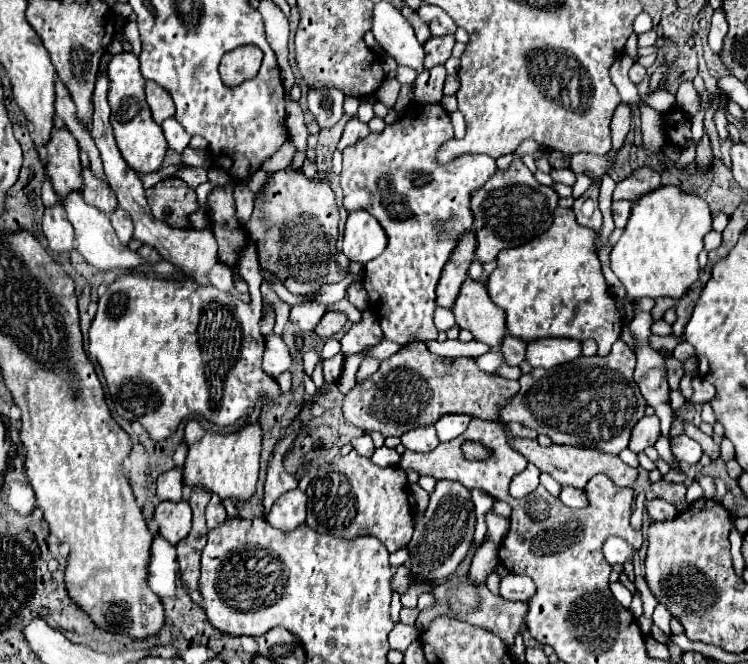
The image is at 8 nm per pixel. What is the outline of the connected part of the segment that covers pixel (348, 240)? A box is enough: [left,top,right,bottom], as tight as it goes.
[343,210,387,264]

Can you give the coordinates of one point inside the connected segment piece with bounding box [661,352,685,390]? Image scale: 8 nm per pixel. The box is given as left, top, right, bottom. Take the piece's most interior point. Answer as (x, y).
(675, 370)

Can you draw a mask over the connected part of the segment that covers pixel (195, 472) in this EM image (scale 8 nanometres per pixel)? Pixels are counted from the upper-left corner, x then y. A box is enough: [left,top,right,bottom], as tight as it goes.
[183,420,261,500]

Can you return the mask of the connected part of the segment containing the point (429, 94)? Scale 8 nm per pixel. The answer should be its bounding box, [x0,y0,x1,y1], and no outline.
[415,66,447,104]

